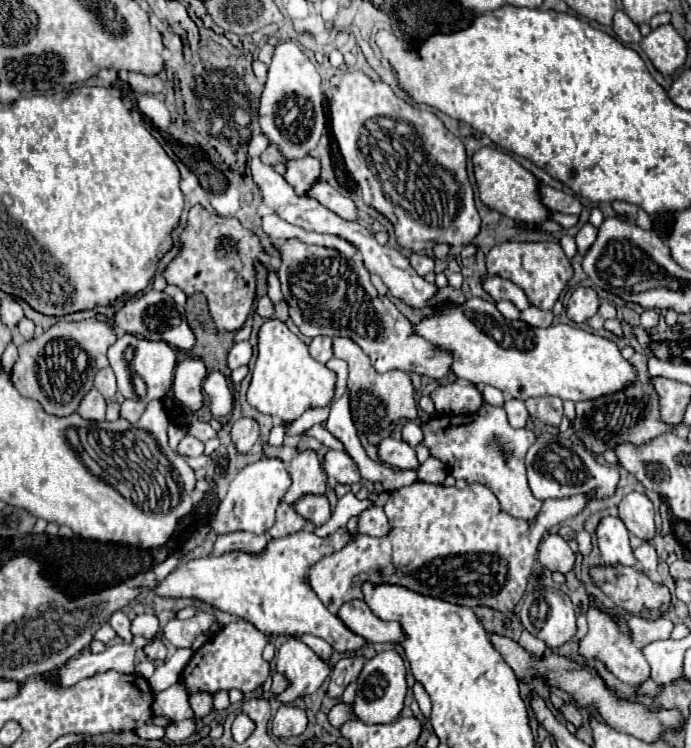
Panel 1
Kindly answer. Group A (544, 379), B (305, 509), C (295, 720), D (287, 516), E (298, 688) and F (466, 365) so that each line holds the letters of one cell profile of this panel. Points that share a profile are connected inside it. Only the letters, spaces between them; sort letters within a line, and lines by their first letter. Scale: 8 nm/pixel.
A F
B
C
D
E

